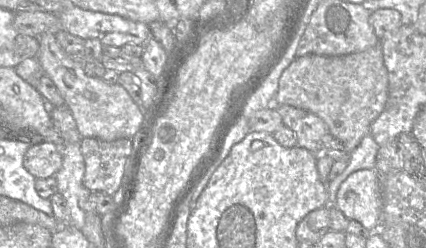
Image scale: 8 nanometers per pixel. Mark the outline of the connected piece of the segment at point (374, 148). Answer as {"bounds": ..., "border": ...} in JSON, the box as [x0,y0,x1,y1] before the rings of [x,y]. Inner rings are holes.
{"bounds":[327,135,380,206],"border":[[[371,135],[365,136],[350,153],[349,164],[343,172],[327,183],[329,206],[335,205],[336,194],[341,183],[353,172],[360,169],[375,169],[376,155],[380,146]]]}

